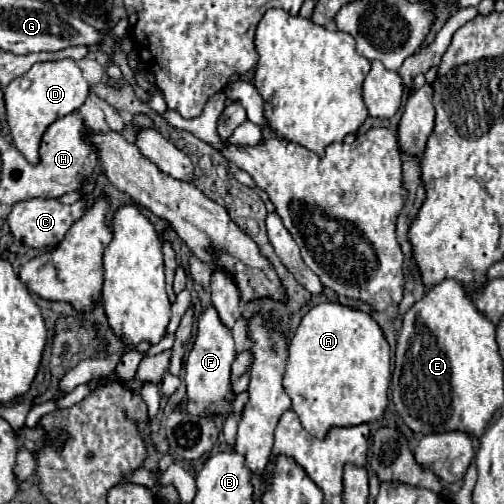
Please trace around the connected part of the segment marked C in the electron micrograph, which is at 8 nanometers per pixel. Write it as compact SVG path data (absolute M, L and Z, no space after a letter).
M29 198L29 200L21 200L17 202L9 216L7 216L7 224L11 234L15 236L15 240L21 240L25 246L31 248L45 248L45 246L57 246L67 230L85 214L85 200L79 200L71 206L61 204L59 200L43 200L43 198Z

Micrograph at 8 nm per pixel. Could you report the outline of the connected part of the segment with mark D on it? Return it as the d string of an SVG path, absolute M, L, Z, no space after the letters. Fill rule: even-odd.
M51 60L51 62L37 62L33 68L15 80L9 82L5 88L3 100L7 110L7 126L11 132L11 140L15 148L29 160L39 162L39 142L43 132L57 120L71 112L77 112L89 94L89 84L81 74L81 68L75 60Z

